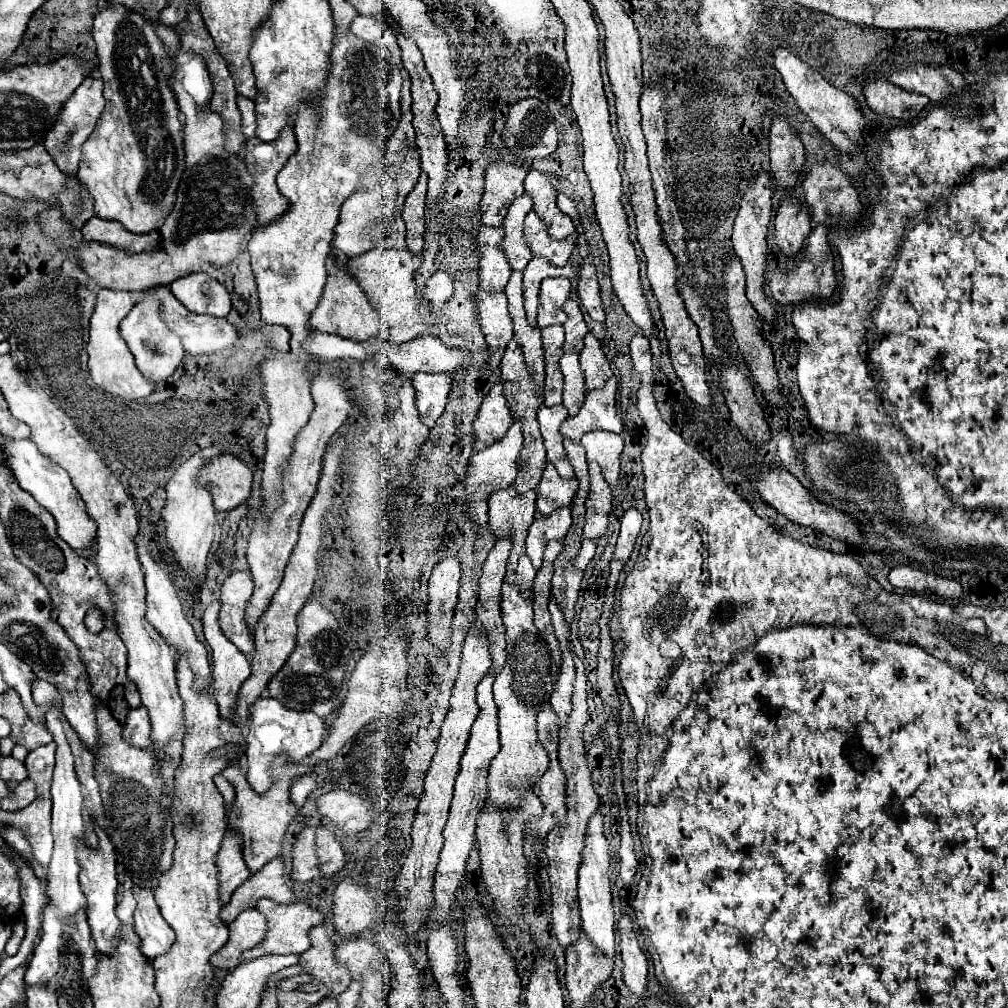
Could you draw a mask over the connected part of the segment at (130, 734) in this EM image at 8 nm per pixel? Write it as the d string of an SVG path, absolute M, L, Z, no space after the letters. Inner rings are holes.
M135 708L129 712L127 722L123 726L123 738L137 748L147 748L149 746L149 714L147 708Z

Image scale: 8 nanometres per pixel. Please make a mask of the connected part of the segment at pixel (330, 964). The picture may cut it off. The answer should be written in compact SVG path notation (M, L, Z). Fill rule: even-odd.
M323 924L311 928L309 932L311 948L301 954L301 966L305 968L305 974L311 974L325 982L329 986L329 992L333 996L339 996L347 990L355 974L351 976L349 968L345 964L339 964L333 954L333 940Z

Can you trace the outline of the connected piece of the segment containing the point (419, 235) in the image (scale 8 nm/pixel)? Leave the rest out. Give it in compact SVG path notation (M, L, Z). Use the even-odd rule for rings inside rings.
M421 172L417 186L405 198L403 220L407 226L407 250L413 254L421 254L421 244L425 236L425 192L427 192L427 174Z

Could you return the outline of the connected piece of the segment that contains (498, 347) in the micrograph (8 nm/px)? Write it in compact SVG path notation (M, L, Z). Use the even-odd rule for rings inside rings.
M479 292L477 298L479 298L479 324L491 352L489 368L491 372L495 372L505 354L505 346L513 338L513 322L507 310L505 292L501 294Z

